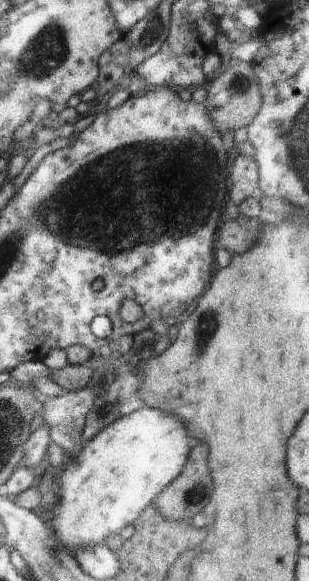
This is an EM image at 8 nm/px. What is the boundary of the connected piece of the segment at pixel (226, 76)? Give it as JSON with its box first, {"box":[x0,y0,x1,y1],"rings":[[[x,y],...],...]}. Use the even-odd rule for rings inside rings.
{"box":[206,64,262,134],"rings":[[[234,64],[234,66],[224,66],[222,68],[222,74],[220,71],[214,75],[214,82],[210,86],[208,91],[208,98],[206,98],[206,107],[210,120],[214,122],[214,126],[219,130],[221,134],[224,131],[236,131],[238,128],[247,127],[252,118],[260,112],[260,106],[262,106],[262,98],[260,90],[258,90],[258,80],[256,80],[256,74],[252,70],[250,64]]]}

